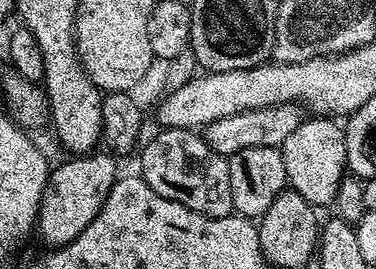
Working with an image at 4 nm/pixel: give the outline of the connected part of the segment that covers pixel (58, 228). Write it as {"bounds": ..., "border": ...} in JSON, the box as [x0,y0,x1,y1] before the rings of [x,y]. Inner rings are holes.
{"bounds":[37,153,121,248],"border":[[[88,153],[85,155],[76,155],[68,158],[68,163],[63,163],[59,168],[52,170],[47,176],[47,188],[43,190],[43,200],[39,206],[39,218],[37,220],[37,231],[43,234],[43,239],[52,248],[64,247],[67,243],[71,243],[81,233],[85,233],[85,229],[93,221],[93,217],[97,217],[97,213],[105,205],[105,201],[109,197],[109,193],[113,189],[115,180],[120,178],[121,170],[115,162],[116,156],[111,153]]]}

